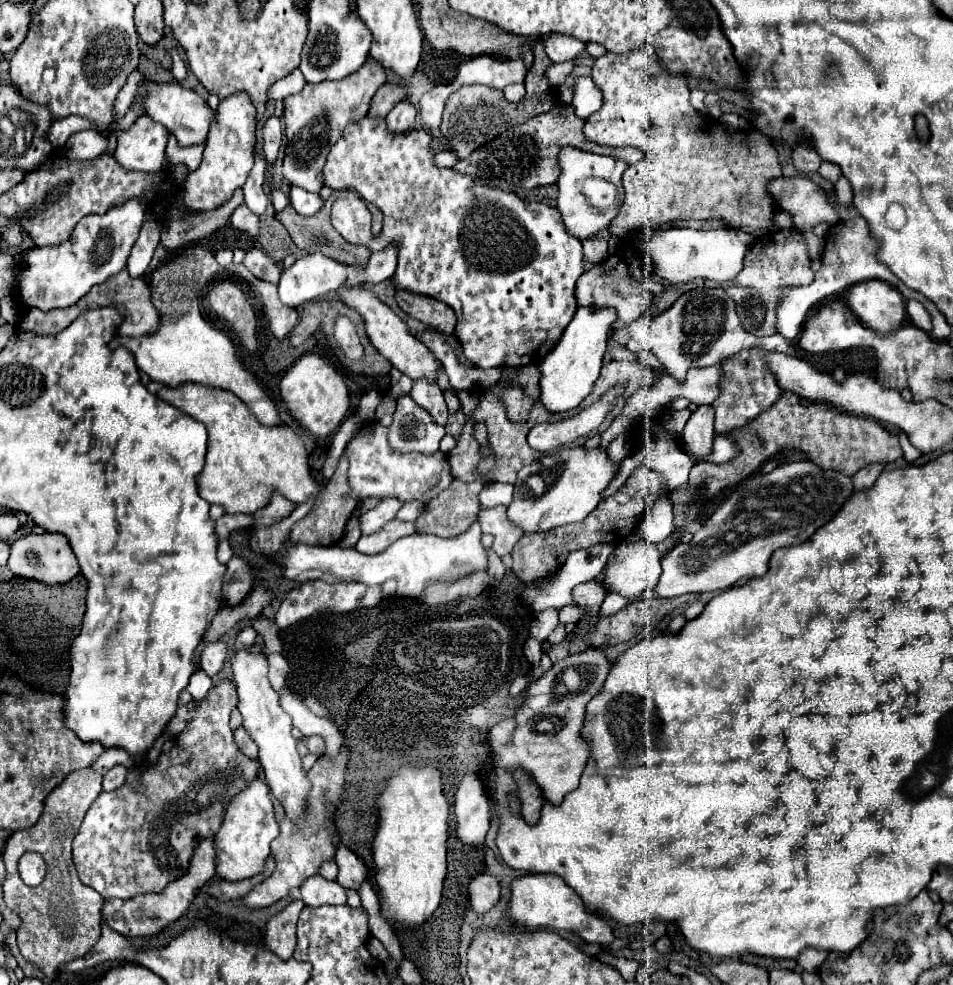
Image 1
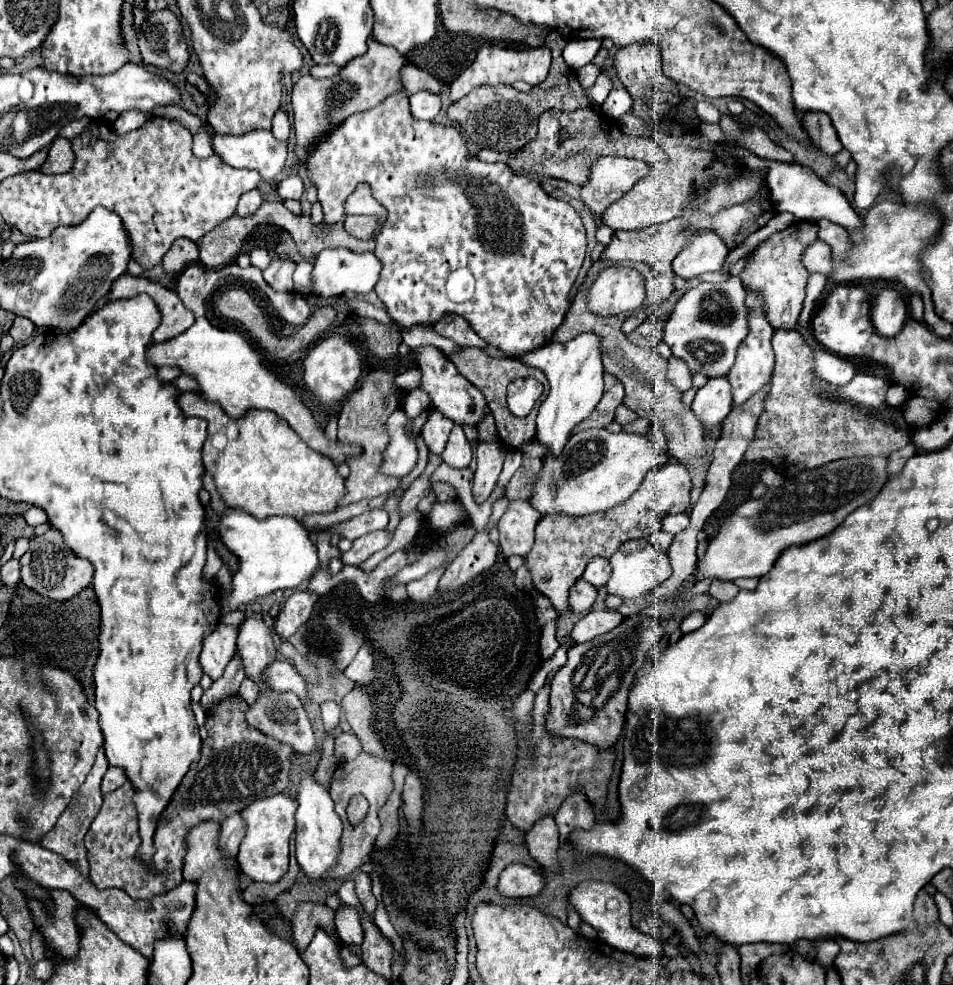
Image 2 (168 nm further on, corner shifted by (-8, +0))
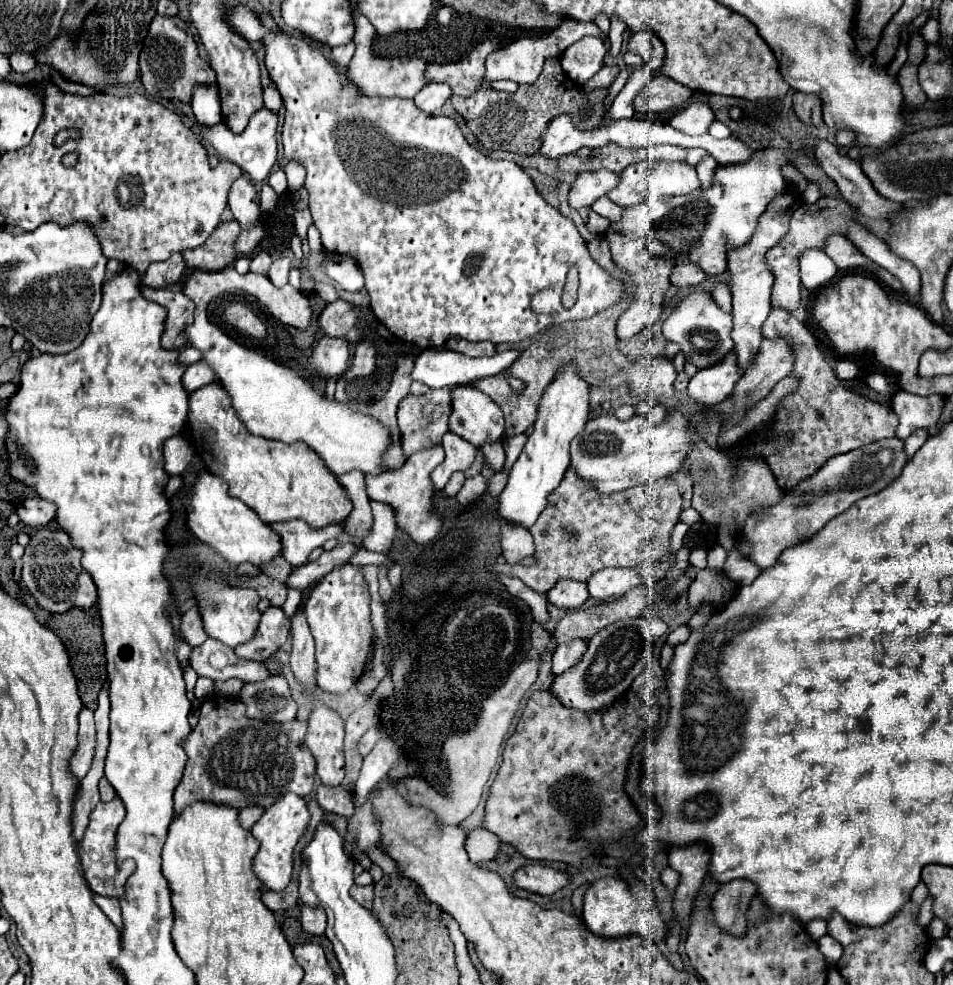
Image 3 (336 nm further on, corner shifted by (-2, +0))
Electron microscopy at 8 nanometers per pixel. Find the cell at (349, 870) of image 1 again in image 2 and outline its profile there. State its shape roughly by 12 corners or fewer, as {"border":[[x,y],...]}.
{"border":[[362,871],[354,873],[356,895],[364,909],[372,915],[376,899],[372,895],[372,881]]}

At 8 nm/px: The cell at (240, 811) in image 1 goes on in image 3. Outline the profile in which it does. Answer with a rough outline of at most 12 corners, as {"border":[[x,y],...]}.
{"border":[[286,793],[250,829],[260,849],[252,871],[282,891],[306,831],[304,799]]}

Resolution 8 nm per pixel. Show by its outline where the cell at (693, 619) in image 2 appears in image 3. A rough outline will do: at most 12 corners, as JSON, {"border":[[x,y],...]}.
{"border":[[680,625],[668,635],[666,643],[676,647],[690,635],[688,625]]}

